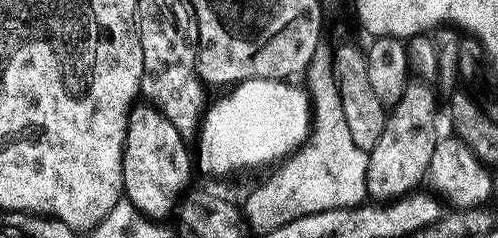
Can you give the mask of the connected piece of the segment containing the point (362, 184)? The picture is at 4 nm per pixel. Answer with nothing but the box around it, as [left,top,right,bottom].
[270,77,368,222]

